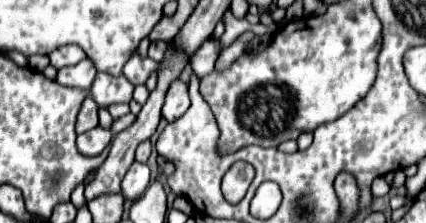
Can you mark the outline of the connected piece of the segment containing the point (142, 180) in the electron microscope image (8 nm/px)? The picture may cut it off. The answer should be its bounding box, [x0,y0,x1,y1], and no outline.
[122,163,150,201]

